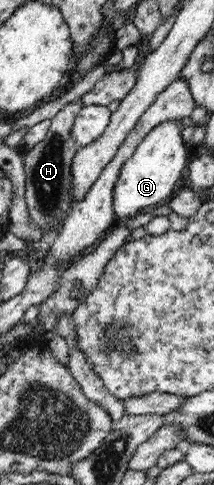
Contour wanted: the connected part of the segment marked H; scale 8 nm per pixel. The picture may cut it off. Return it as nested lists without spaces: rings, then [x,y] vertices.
[[[80,99],[63,105],[51,119],[45,139],[24,154],[27,206],[33,224],[39,227],[37,232],[43,234],[58,234],[74,206],[71,198],[71,185],[73,185],[71,162],[78,147],[71,135],[71,128],[81,108]]]

